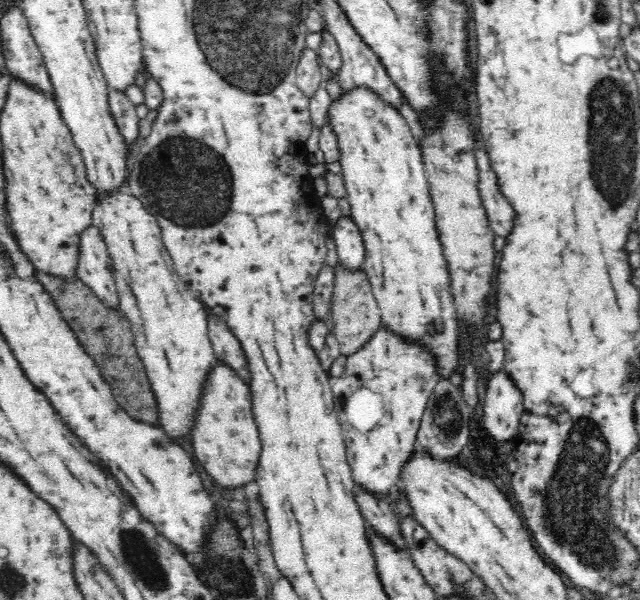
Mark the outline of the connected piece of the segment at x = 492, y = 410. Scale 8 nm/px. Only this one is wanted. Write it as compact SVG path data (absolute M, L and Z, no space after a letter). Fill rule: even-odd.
M504 371L491 374L482 404L482 420L496 444L514 440L523 414L521 394Z

